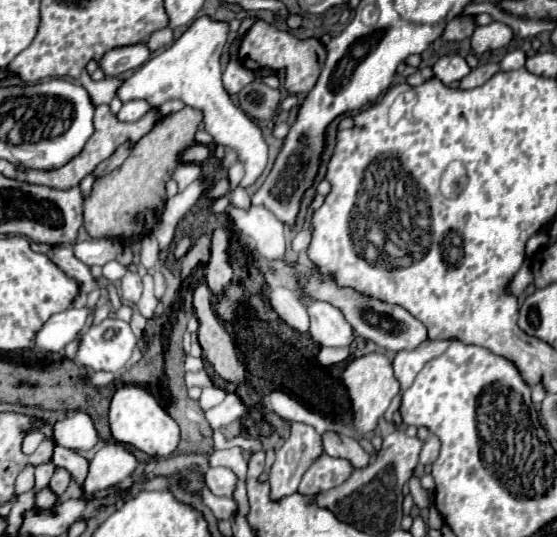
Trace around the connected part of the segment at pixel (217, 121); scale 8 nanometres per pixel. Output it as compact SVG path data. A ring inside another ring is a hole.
M197 17L191 27L165 51L153 55L135 73L123 79L117 87L117 97L127 103L133 99L145 99L149 105L159 107L169 99L181 99L185 105L203 111L205 131L215 139L215 143L237 151L239 161L245 163L243 187L251 185L265 169L267 145L263 141L261 129L231 101L221 83L221 53L229 39L229 23L211 17Z

